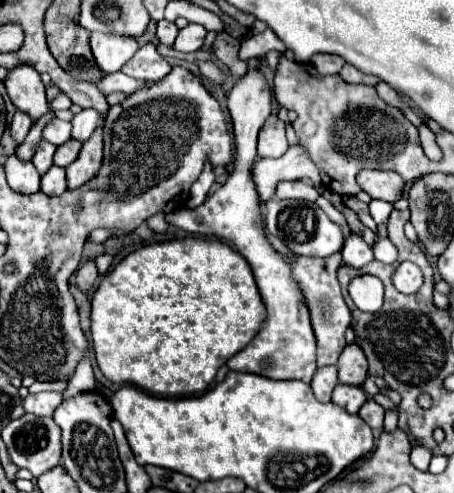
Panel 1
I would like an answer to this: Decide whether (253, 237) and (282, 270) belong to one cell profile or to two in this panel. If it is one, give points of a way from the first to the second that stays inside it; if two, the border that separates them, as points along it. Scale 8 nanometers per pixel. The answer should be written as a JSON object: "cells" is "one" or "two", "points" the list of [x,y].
{"cells":"one","points":[[264,258]]}

